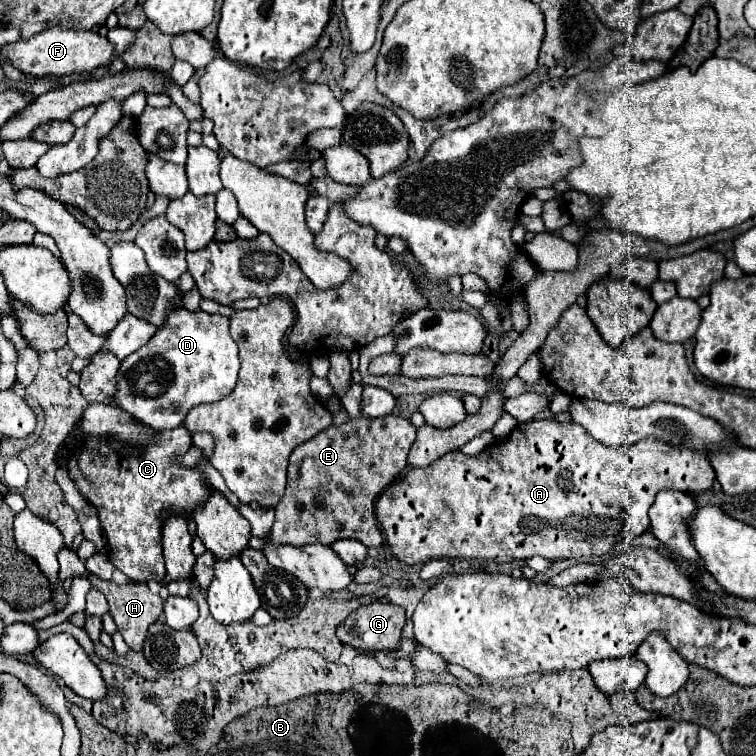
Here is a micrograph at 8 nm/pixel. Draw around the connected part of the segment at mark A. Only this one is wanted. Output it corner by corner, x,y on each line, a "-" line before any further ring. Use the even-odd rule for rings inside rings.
529,420
525,424
517,424
507,438
495,440
489,444
481,454
477,456
465,456
459,450
447,452
445,456
437,458
433,464
427,468
411,468
403,480
393,482
385,492
379,496
375,504
375,516
381,526
381,532
393,552
401,562
405,564
417,564
417,562
427,562
431,558
483,558
483,560
495,560
499,564
511,562
511,560
525,560
531,556
543,556
549,560
563,560
563,558
583,558
583,556
603,556
607,554
617,542
633,538
643,534
649,528
649,516
647,510
655,500
655,494
663,488
673,488
673,490
683,490
687,494
695,492
707,492
713,488
715,482
715,470
709,462
709,458
703,452
691,450
687,446
675,446
675,444
663,444
663,440
653,440
645,438
637,444
629,446
605,446
597,440
593,440
585,428
581,428
575,422
557,422
557,420

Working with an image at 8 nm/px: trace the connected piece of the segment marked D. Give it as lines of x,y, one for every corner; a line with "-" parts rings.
177,308
157,334
151,336
147,346
121,362
113,406
127,410
155,430
171,430
183,422
193,406
227,396
237,382
239,364
239,350
229,334
229,320
225,316

